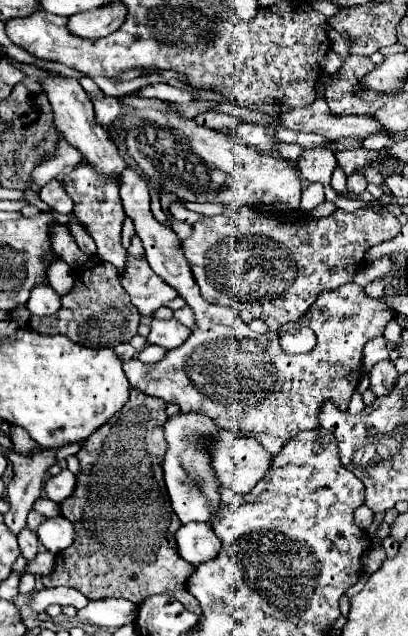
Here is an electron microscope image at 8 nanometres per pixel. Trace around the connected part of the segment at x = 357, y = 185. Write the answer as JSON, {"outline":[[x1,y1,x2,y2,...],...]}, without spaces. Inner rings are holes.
{"outline":[[353,172,351,176,347,176,349,194,363,194,365,188,367,188,367,182,363,178,363,172]]}

